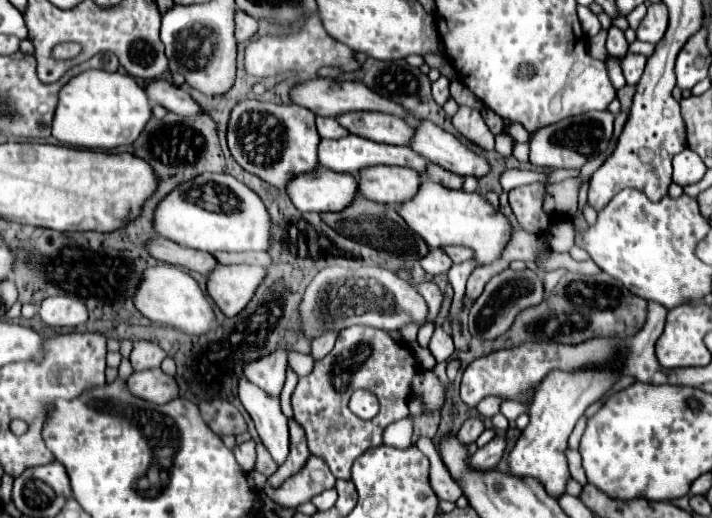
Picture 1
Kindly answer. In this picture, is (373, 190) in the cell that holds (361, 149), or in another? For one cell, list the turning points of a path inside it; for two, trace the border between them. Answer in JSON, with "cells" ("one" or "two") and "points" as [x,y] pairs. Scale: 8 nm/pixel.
{"cells":"two","points":[[357,175],[359,175],[359,173],[362,170],[368,169],[369,167],[381,165],[394,165],[416,170],[416,172],[419,172],[424,178]]}

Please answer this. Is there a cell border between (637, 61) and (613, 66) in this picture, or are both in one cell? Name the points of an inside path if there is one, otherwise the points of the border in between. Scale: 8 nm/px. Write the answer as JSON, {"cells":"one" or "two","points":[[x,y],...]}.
{"cells":"two","points":[[621,63],[622,72],[624,73],[624,78],[627,84]]}

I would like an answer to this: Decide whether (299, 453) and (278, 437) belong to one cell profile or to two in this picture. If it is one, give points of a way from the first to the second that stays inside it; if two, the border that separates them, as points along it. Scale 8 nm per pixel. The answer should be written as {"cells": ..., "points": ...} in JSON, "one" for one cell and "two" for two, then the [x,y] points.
{"cells":"two","points":[[279,467],[281,465],[284,465],[284,462],[286,461],[286,458],[288,458],[288,454],[290,453],[290,435],[288,424],[289,419]]}

